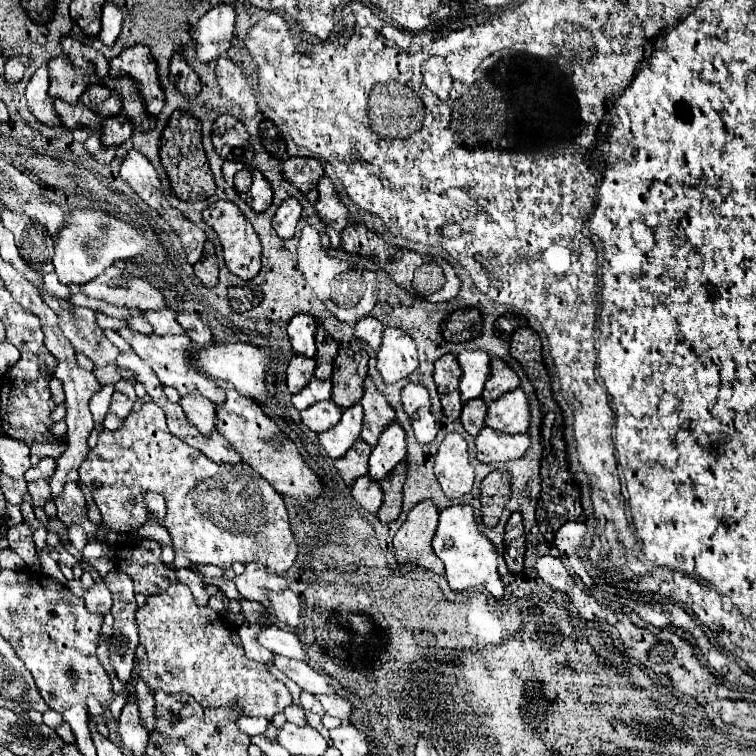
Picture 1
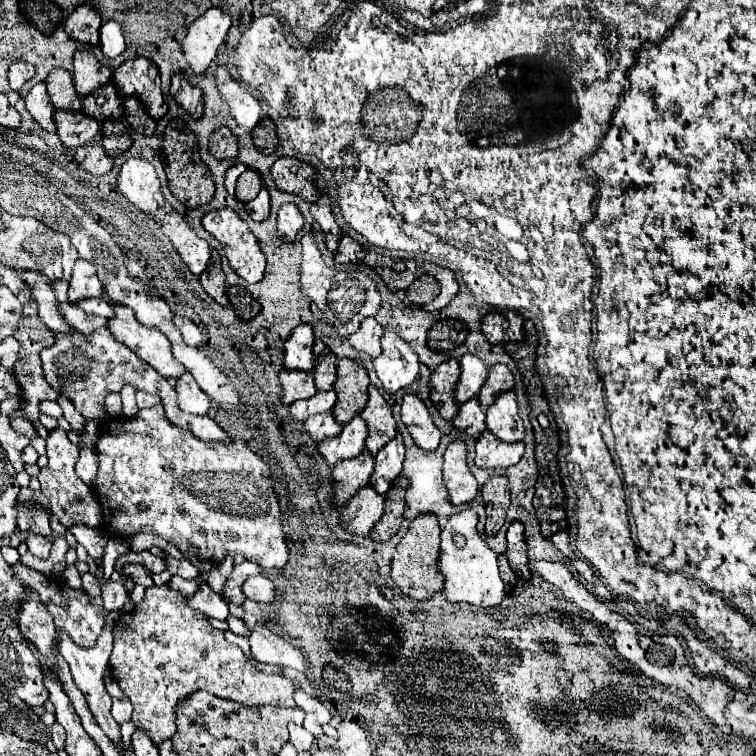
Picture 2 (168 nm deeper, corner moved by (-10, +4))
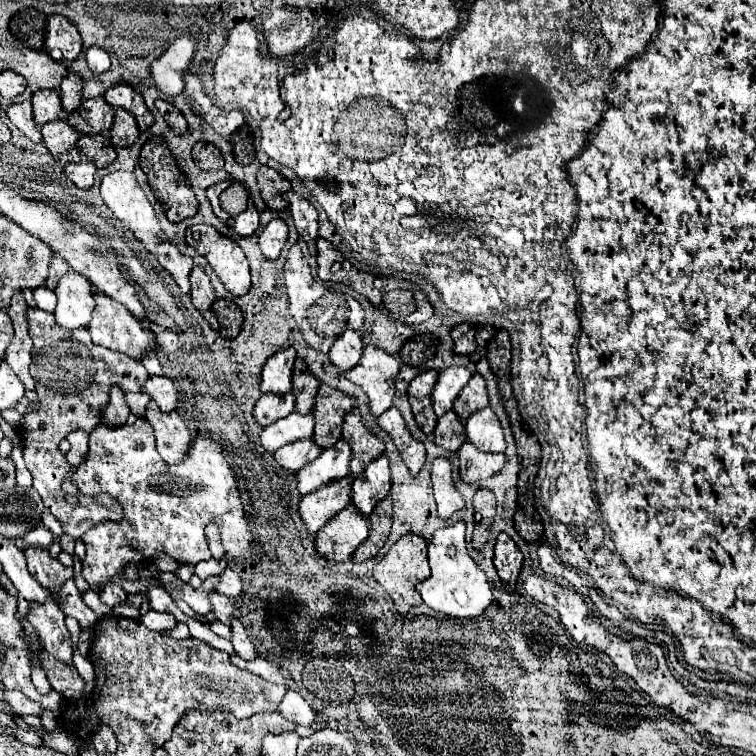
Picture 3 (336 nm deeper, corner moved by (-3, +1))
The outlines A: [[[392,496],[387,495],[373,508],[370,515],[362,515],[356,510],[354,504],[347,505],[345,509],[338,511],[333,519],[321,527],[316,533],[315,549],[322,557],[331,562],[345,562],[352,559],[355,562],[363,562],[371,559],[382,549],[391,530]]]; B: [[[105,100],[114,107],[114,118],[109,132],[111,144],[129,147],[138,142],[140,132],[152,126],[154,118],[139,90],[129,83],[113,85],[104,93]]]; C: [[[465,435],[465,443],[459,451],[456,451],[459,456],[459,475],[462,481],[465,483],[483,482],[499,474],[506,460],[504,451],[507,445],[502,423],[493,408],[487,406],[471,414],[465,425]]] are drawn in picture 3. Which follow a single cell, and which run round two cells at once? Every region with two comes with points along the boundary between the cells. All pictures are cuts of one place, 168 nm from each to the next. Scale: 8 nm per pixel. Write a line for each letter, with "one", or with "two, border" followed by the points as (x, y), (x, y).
A: two, border (368, 516), (368, 534), (352, 552), (351, 558)
B: two, border (114, 109), (122, 107), (126, 110), (134, 118), (140, 131)
C: two, border (466, 440), (470, 440), (487, 452), (504, 452)

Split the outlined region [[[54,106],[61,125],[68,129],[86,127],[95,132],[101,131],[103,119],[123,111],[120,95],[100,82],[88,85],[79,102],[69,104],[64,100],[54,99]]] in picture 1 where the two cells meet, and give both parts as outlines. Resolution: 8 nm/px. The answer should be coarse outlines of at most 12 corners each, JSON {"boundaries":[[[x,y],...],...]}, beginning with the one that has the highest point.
{"boundaries":[[[100,82],[79,101],[103,119],[123,111],[121,97]],[[54,99],[61,125],[101,131],[101,118],[81,101]]]}

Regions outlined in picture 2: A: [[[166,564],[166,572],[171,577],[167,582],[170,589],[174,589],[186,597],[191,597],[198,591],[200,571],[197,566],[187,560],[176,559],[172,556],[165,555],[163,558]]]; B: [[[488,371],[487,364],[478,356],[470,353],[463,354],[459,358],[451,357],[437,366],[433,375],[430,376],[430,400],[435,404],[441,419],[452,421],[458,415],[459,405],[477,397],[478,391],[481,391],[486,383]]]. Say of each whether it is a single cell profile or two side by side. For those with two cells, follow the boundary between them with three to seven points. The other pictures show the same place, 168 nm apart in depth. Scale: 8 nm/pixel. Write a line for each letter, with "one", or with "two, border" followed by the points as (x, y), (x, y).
A: two, border (171, 576), (177, 574), (182, 577), (195, 577), (198, 579)
B: two, border (458, 358), (459, 376), (455, 383), (453, 395), (459, 404)

